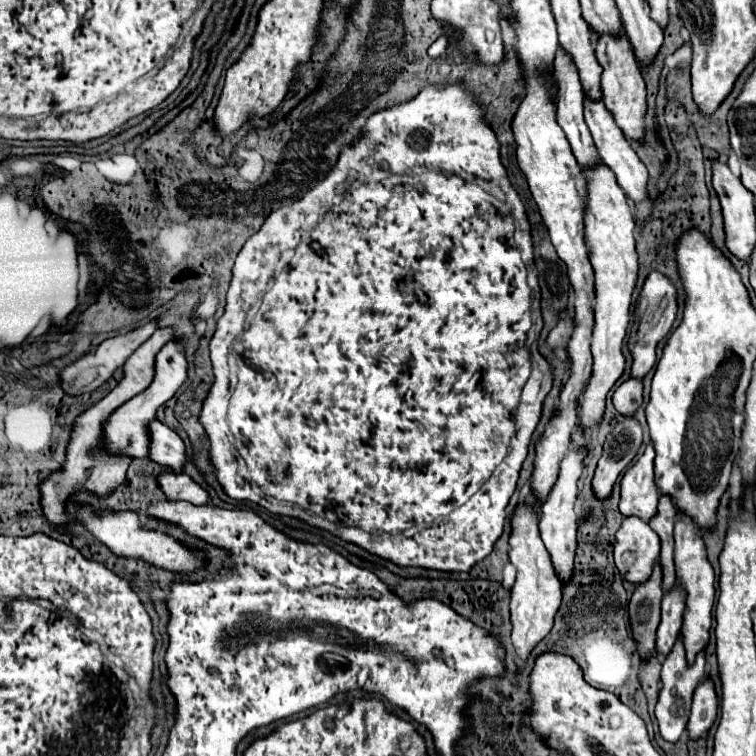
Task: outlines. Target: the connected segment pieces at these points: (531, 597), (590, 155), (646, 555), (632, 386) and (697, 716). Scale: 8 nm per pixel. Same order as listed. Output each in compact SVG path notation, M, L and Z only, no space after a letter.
M527 493L523 503L515 509L511 517L511 537L509 537L509 561L517 569L517 579L511 589L511 623L513 633L511 641L517 649L517 655L525 661L529 651L549 633L553 627L553 615L561 605L561 581L555 575L555 567L551 563L551 555L539 535L539 511L541 501L535 493Z
M559 47L557 55L555 55L555 63L553 63L553 71L555 71L555 79L557 79L557 87L559 87L559 93L557 93L557 121L559 125L563 127L569 143L571 143L571 149L579 161L579 165L593 165L599 161L599 155L597 155L597 149L595 149L595 143L593 143L593 137L587 129L587 123L583 119L583 87L581 87L581 81L579 81L579 71L577 67L573 65L573 59L567 51L563 51Z
M635 515L625 517L615 539L617 539L615 541L615 565L621 571L623 579L627 579L635 585L645 581L651 575L653 565L659 561L659 535L651 529L649 521L643 521Z
M627 379L613 393L613 405L625 417L631 417L641 403L643 403L643 383L637 379Z
M707 677L693 695L693 707L691 707L691 717L687 723L687 731L691 739L697 739L709 731L717 717L717 707L719 699L715 693L715 683Z

